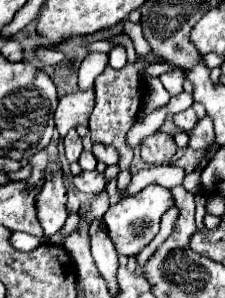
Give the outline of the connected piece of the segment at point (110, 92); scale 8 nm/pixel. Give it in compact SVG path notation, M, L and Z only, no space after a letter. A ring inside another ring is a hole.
M142 62L136 64L126 64L122 70L114 70L112 66L106 66L104 74L100 74L94 82L94 92L96 92L96 106L92 110L90 116L90 138L92 142L102 142L102 144L110 144L118 150L120 160L118 166L120 173L117 177L117 187L120 191L124 191L131 180L130 164L133 160L133 150L126 146L126 132L132 128L132 124L136 122L134 116L140 112L142 104L144 104L144 94L142 94L142 78L140 78L140 70L144 68Z

